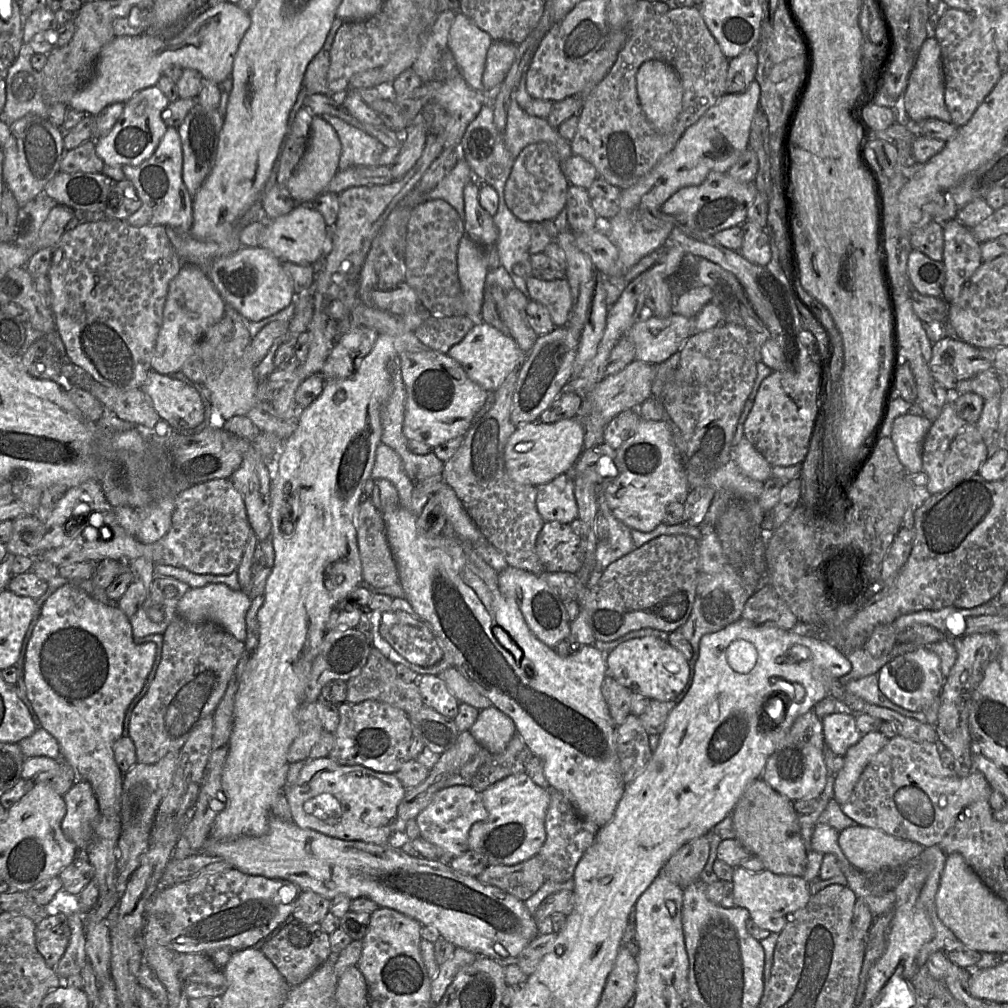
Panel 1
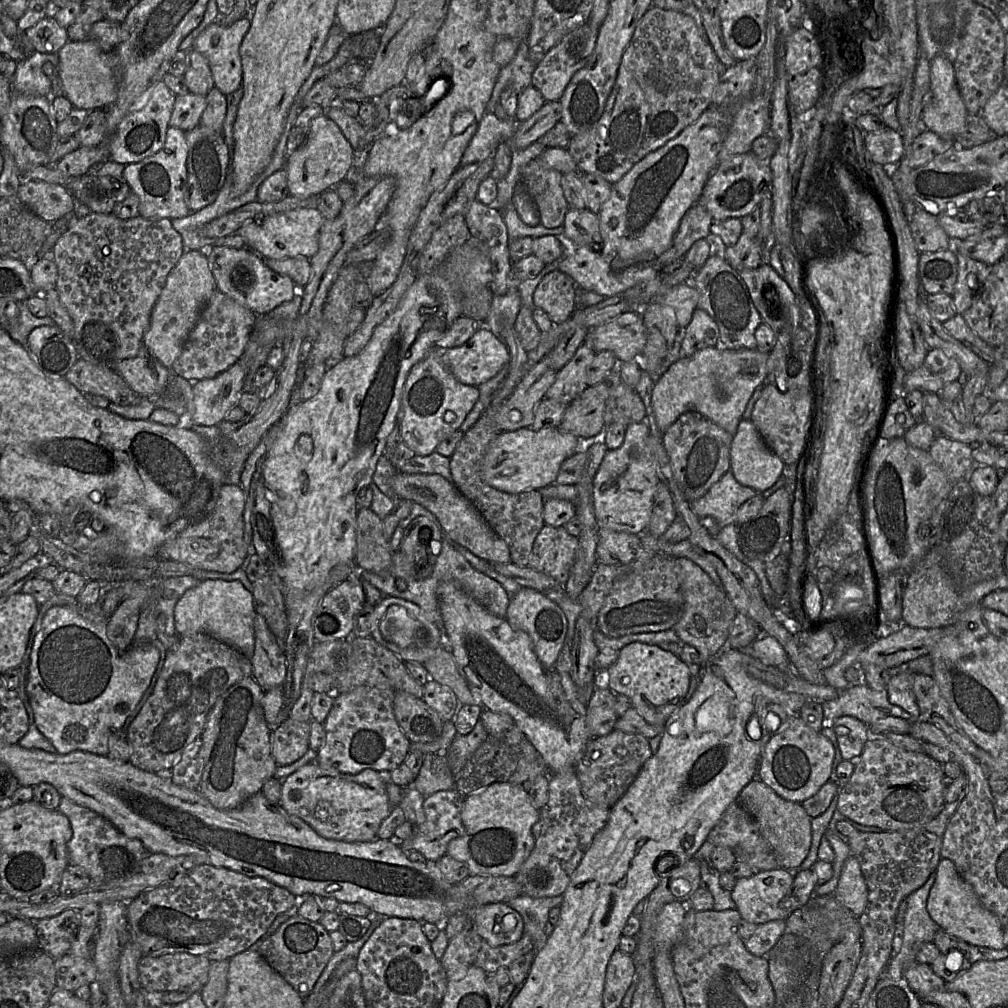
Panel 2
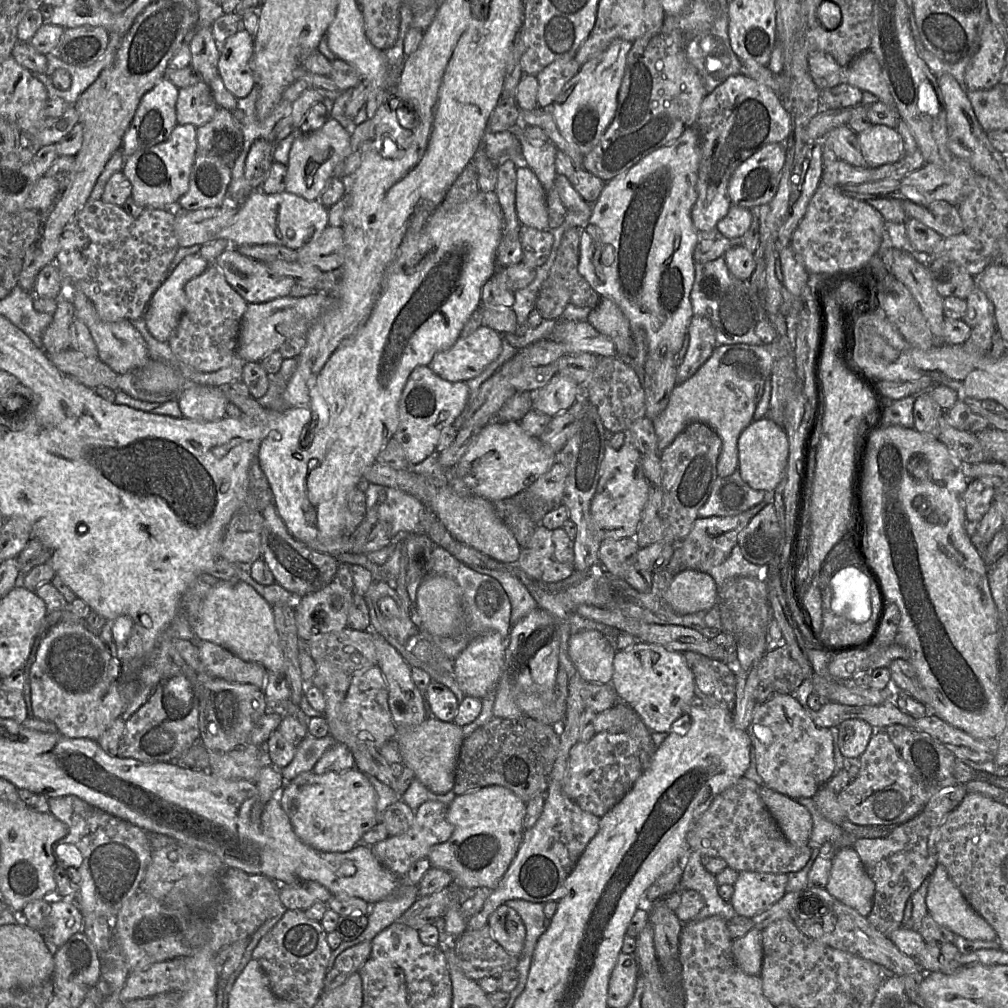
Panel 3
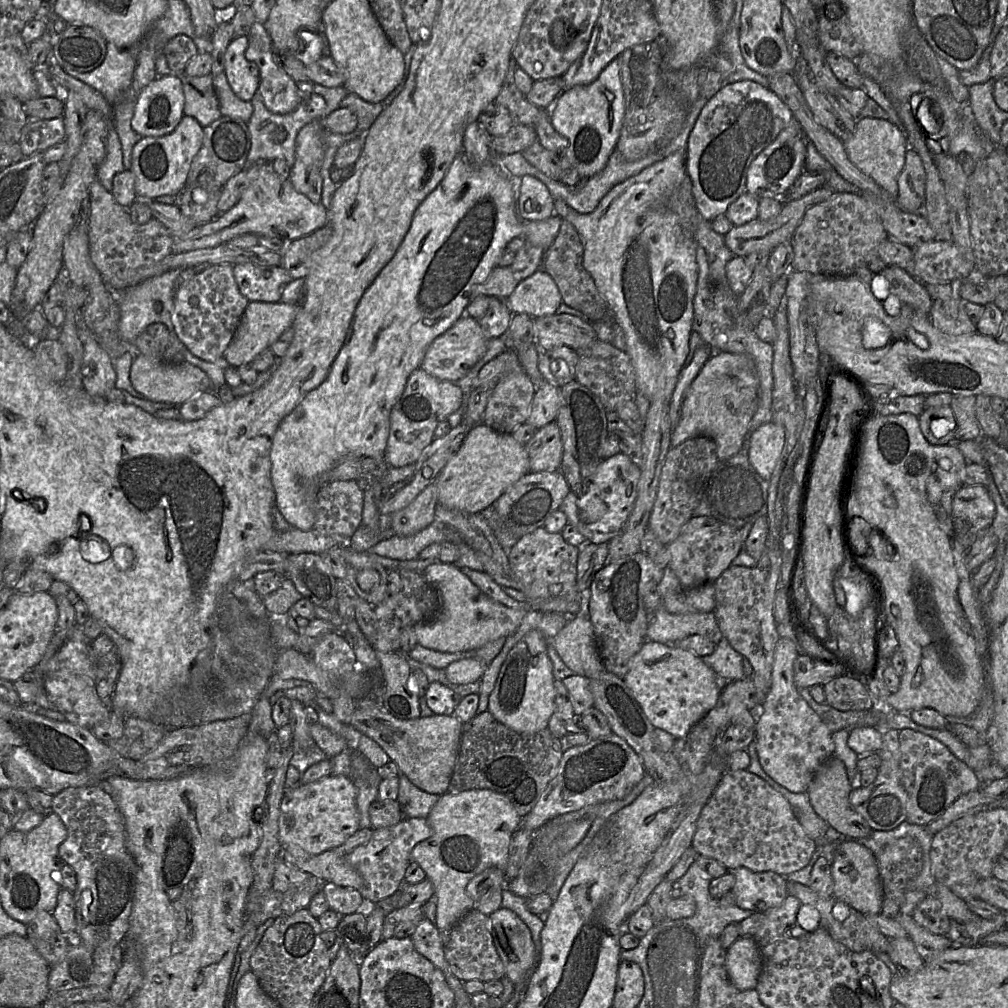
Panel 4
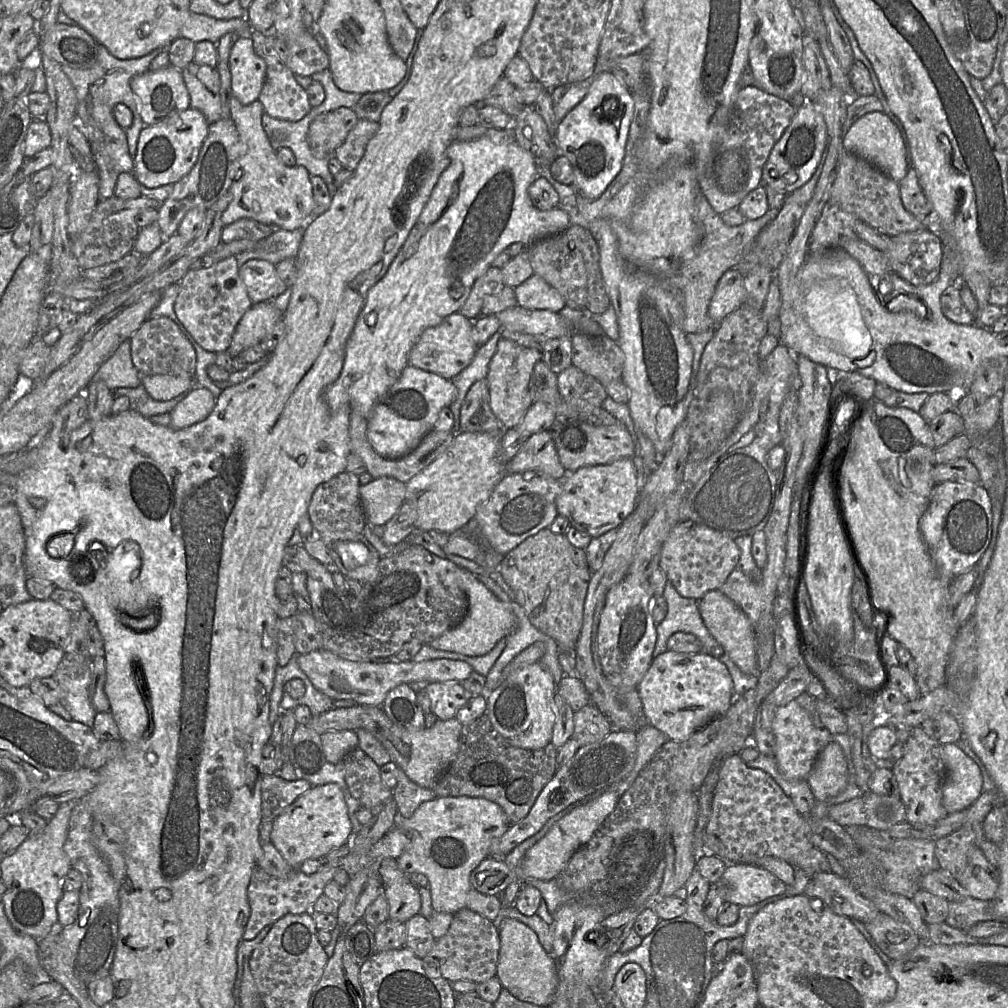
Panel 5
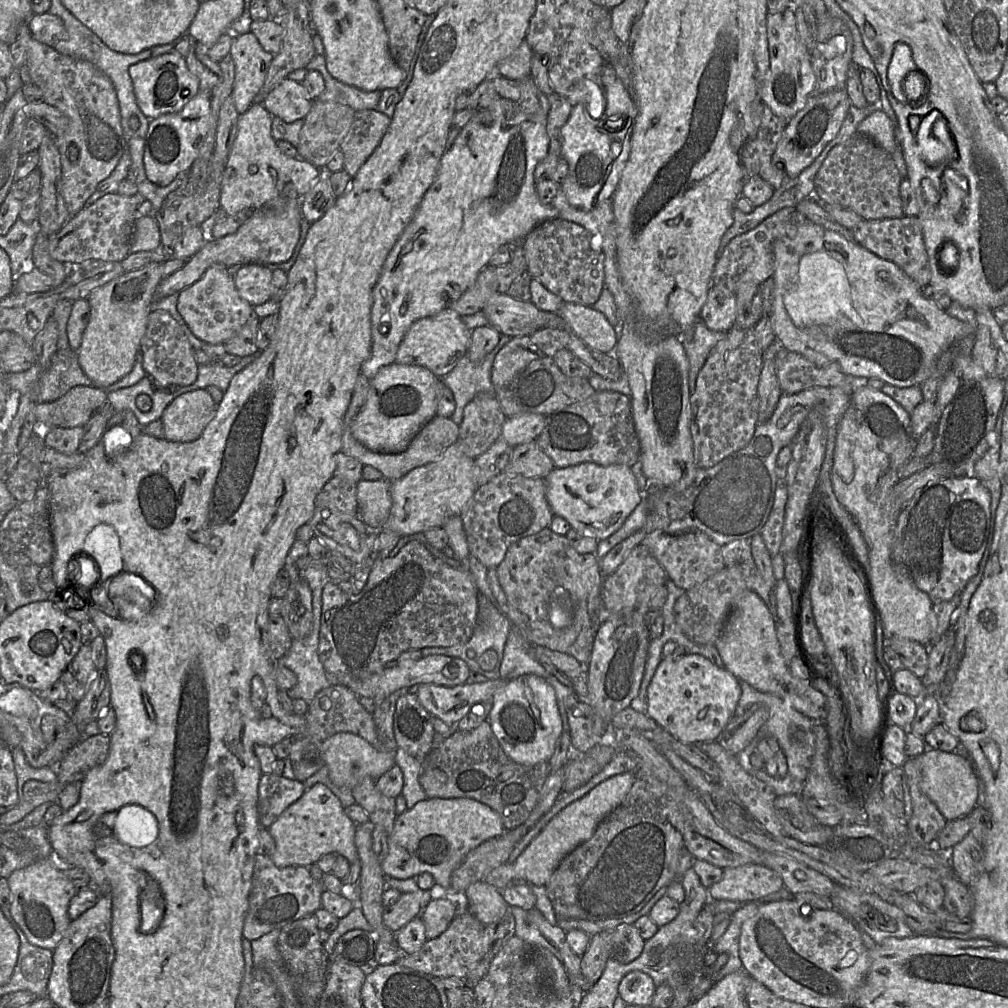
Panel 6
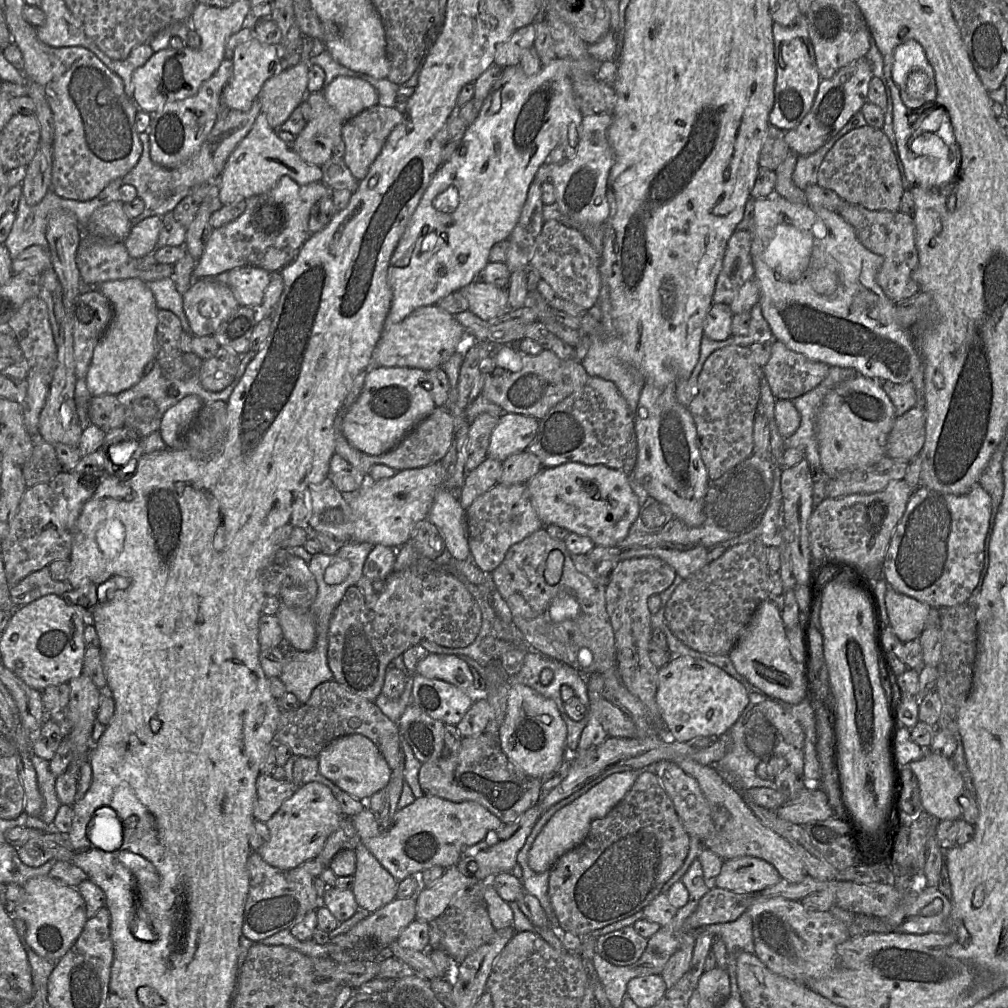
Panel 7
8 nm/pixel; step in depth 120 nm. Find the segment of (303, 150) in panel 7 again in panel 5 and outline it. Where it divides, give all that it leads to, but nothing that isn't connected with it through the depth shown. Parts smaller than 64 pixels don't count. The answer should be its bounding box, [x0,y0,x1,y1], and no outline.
[307,107,358,158]

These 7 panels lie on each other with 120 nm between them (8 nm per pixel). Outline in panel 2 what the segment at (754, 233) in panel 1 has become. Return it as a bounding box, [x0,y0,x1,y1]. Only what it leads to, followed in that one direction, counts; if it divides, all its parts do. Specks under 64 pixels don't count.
[725,231,762,271]

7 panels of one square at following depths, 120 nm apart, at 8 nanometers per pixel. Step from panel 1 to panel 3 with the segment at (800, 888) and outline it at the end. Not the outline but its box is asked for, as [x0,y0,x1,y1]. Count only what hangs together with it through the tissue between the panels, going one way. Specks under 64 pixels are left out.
[730,872,787,918]

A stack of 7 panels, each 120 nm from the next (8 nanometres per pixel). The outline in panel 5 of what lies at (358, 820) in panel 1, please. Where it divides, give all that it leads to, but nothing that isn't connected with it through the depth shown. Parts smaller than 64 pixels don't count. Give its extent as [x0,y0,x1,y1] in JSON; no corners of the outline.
[271,783,352,868]

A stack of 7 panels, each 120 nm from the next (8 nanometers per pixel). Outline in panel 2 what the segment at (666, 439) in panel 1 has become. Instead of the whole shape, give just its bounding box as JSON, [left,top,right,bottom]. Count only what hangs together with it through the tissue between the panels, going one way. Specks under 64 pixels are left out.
[593,421,660,535]

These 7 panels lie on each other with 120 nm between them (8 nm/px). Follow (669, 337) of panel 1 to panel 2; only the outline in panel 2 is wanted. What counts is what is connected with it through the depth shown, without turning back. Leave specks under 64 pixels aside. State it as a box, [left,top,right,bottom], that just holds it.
[584,311,647,362]

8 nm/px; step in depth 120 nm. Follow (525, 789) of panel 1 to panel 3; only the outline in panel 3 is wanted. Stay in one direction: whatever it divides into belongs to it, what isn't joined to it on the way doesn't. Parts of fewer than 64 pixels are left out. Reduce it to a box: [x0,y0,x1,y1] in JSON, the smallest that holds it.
[427,786,526,889]

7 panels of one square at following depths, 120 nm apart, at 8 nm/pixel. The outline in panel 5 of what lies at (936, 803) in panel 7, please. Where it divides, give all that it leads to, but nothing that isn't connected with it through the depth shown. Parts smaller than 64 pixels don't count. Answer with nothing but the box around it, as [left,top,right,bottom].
[942,743,983,814]

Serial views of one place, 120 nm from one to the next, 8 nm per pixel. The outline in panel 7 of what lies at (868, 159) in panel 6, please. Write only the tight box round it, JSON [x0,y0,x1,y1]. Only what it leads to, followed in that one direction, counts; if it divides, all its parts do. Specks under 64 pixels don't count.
[816,124,905,211]

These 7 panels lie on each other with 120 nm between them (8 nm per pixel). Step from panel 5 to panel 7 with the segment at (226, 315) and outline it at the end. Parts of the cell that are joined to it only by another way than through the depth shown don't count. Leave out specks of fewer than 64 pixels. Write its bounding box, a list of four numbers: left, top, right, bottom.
[182,278,240,336]

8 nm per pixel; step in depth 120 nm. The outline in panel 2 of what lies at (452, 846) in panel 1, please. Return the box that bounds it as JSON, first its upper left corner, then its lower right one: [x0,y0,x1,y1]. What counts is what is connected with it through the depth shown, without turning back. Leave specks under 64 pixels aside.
[398,789,465,862]

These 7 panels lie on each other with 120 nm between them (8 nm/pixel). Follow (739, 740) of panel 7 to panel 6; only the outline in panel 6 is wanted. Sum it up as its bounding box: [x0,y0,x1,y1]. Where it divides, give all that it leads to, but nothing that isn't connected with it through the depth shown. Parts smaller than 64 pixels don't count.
[734,679,815,782]

